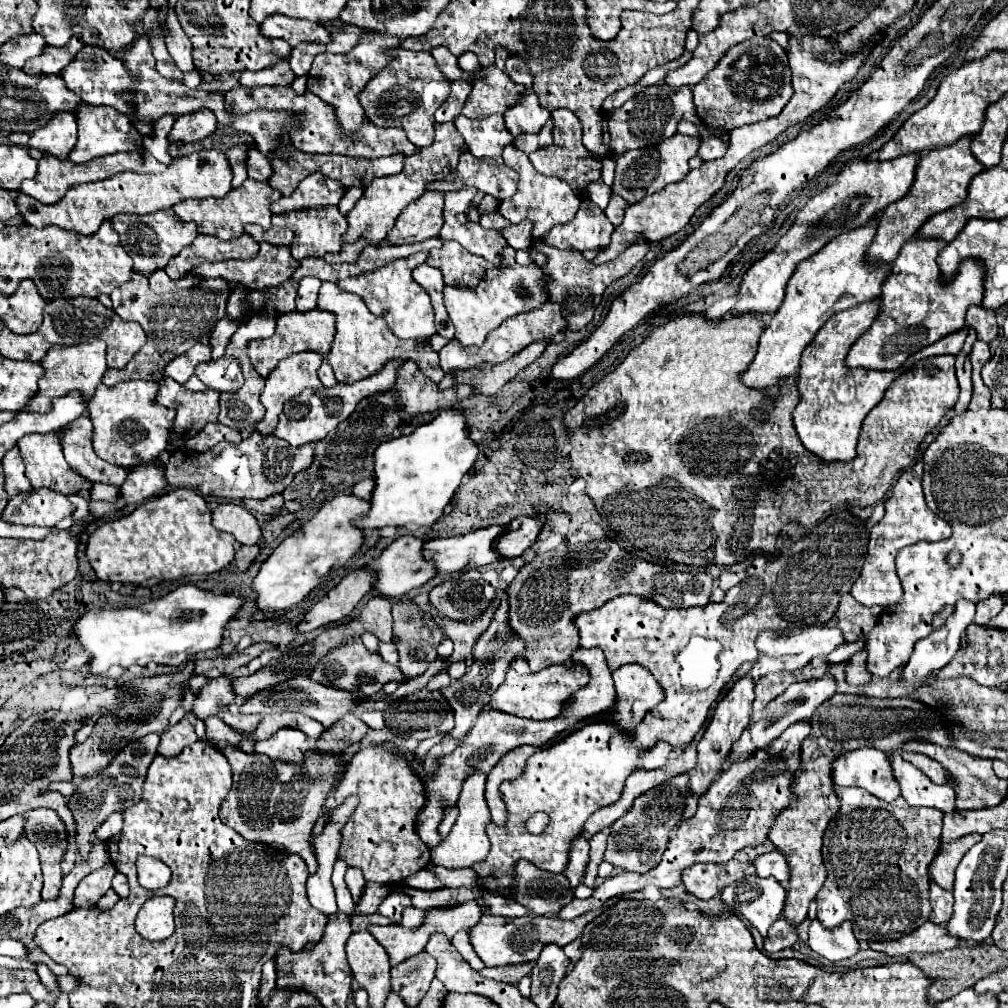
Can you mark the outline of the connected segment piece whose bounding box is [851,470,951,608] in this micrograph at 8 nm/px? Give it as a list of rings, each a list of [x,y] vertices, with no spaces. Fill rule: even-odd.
[[[923,470],[903,472],[899,476],[899,480],[893,486],[891,498],[885,500],[885,516],[871,528],[869,552],[867,552],[865,564],[861,568],[861,574],[855,580],[853,590],[851,590],[851,596],[865,606],[887,608],[903,596],[901,580],[895,574],[895,556],[901,548],[915,544],[919,540],[947,540],[951,536],[949,522],[941,520],[925,504],[923,490],[921,490],[921,476],[923,476]]]

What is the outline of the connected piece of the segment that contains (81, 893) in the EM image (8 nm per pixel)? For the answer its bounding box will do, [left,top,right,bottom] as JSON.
[73,864,117,908]

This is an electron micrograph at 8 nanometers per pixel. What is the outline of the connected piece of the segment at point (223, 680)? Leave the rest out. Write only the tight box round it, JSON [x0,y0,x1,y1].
[189,676,235,740]

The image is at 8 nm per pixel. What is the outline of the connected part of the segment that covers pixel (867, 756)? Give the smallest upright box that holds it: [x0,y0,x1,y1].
[833,748,901,802]

